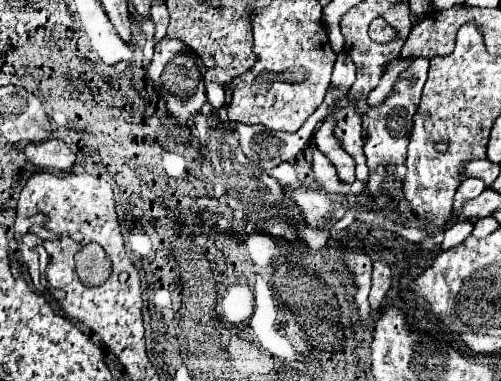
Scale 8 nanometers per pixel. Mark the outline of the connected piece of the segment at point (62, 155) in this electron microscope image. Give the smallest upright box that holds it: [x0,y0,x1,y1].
[26,139,76,171]

